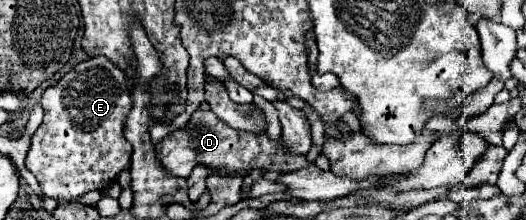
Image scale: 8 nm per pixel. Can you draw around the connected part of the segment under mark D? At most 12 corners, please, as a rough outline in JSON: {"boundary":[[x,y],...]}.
{"boundary":[[211,110],[157,144],[173,176],[197,164],[293,172],[307,164],[267,134],[233,130]]}

